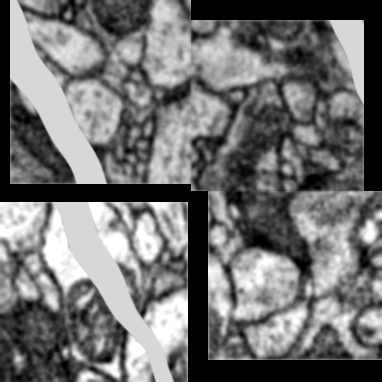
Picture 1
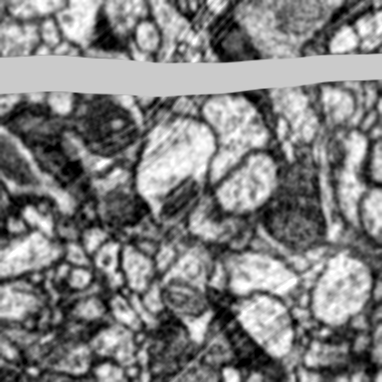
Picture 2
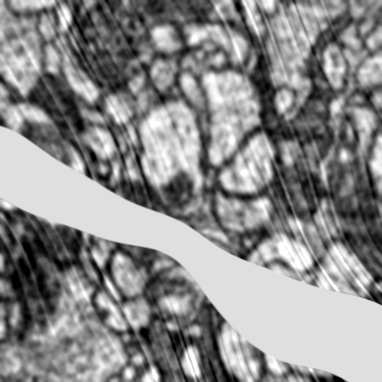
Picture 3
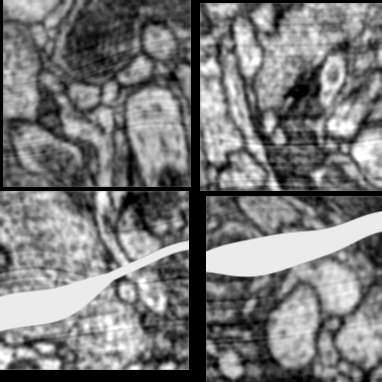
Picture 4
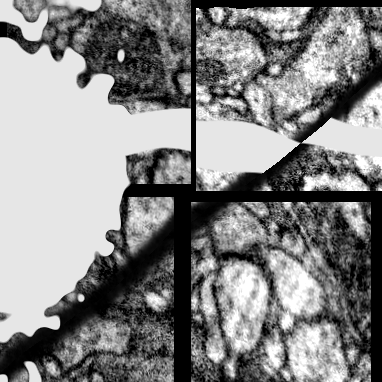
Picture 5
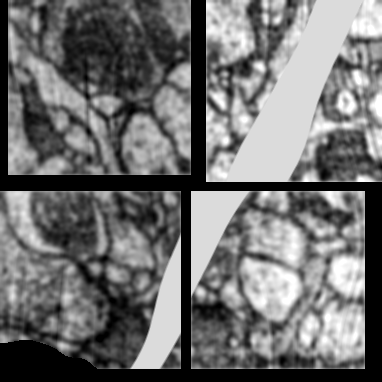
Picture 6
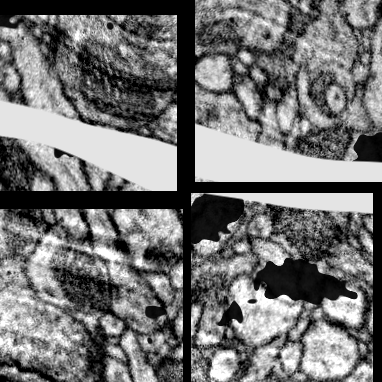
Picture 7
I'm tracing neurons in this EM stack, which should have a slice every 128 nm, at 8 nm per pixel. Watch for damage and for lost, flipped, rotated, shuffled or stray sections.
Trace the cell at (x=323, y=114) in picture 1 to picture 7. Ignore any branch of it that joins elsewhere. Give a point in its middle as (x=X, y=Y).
(x=150, y=223)

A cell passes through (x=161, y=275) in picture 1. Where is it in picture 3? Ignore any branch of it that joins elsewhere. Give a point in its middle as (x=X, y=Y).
(x=190, y=87)

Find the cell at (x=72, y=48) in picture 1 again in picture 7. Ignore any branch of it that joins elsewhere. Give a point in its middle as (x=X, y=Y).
(x=344, y=302)

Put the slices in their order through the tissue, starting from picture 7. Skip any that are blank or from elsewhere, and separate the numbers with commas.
7, 6, 5, 4, 3, 2, 1

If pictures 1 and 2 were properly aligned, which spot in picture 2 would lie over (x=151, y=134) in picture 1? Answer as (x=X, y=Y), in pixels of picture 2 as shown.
(x=319, y=356)

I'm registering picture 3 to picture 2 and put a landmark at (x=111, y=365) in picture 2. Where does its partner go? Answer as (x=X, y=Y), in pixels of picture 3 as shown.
(x=99, y=373)

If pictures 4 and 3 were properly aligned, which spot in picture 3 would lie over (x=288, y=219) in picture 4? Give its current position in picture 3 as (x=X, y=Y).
(x=274, y=230)

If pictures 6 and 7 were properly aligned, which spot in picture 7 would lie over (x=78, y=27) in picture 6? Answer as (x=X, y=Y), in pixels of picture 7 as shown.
(x=82, y=43)

